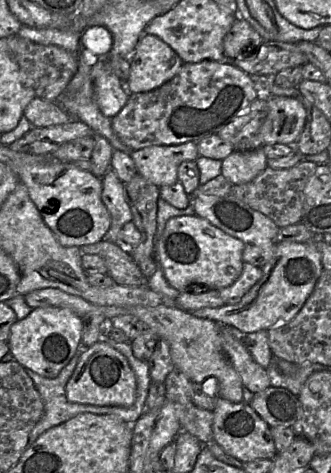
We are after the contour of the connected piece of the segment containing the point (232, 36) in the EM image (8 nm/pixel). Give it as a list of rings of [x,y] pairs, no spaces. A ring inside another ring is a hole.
[[[237,17],[224,38],[225,59],[240,59],[248,51],[258,48],[264,41],[244,19]]]

